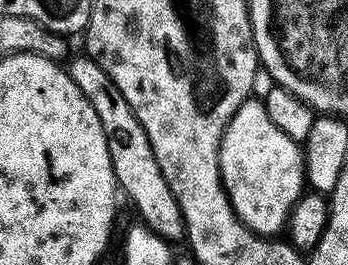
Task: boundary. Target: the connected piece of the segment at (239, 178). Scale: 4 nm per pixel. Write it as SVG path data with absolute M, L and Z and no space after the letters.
M249 97L237 109L229 121L219 146L219 175L223 178L223 188L227 191L229 201L237 217L258 235L275 237L286 228L295 202L305 191L305 151L296 140L290 139L273 121L267 112L266 102Z

